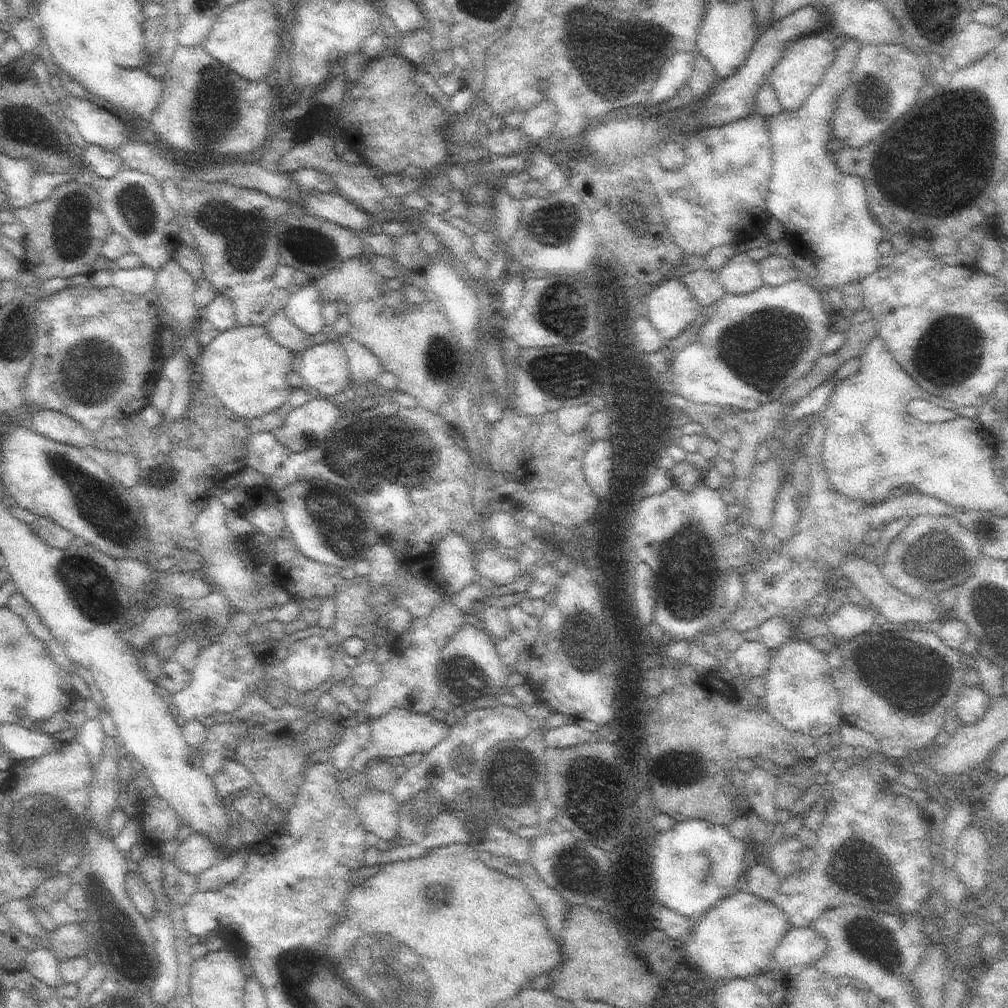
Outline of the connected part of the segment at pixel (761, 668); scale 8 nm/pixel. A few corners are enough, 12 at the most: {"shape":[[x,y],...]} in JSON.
{"shape":[[741,642],[733,658],[747,678],[767,676],[773,652]]}

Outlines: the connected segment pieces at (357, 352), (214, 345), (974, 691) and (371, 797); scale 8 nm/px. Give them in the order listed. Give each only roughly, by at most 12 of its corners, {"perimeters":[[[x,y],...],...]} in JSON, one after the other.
{"perimeters":[[[339,338],[351,372],[351,386],[375,384],[387,368],[353,338]],[[261,326],[221,332],[193,372],[237,418],[271,414],[293,352]],[[965,686],[953,704],[963,726],[973,726],[989,708],[981,686]],[[375,788],[353,808],[365,832],[401,836],[397,800]]]}

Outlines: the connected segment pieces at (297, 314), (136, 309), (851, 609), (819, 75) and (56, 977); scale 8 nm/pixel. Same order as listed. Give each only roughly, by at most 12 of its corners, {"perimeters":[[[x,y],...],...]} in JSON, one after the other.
{"perimeters":[[[313,284],[291,294],[283,312],[307,336],[327,326]],[[77,280],[35,306],[27,400],[95,438],[151,406],[145,296]],[[843,598],[841,608],[827,616],[831,638],[849,642],[875,624],[871,608]],[[819,34],[791,44],[769,82],[785,112],[809,100],[837,44]],[[39,946],[27,954],[23,972],[55,990],[63,982],[61,962]]]}

